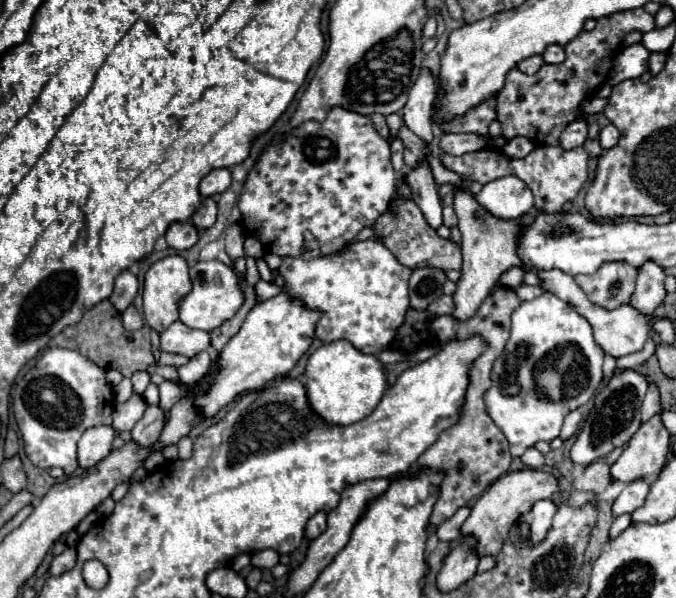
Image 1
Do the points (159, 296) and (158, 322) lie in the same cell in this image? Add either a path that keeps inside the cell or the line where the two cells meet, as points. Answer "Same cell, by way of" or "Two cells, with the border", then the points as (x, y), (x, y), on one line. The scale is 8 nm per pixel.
Same cell, by way of (160, 309)

